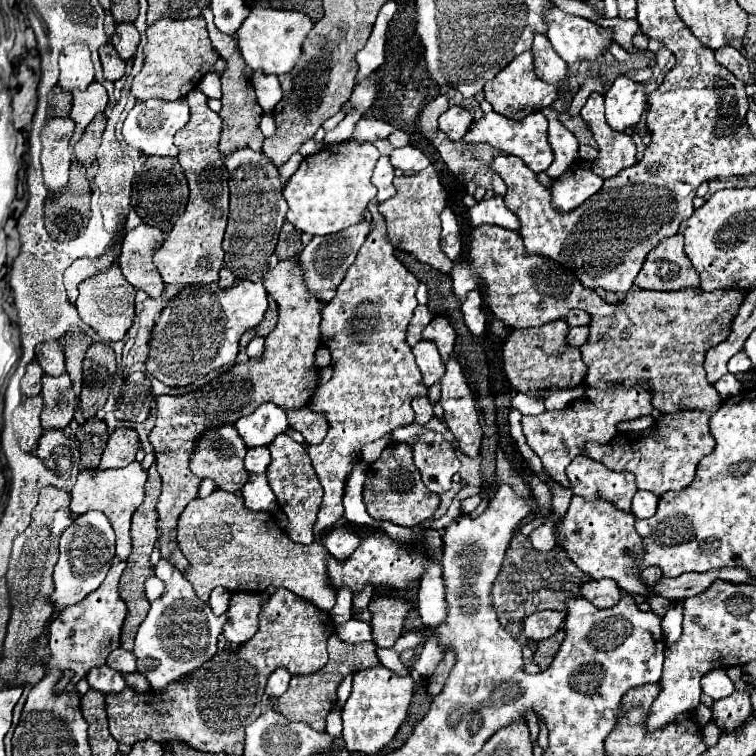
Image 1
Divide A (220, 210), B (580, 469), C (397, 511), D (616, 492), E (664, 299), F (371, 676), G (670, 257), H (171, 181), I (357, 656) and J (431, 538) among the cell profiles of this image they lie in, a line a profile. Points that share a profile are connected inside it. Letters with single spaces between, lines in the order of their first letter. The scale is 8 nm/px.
A
B D
C
E
F
G
H
I
J

